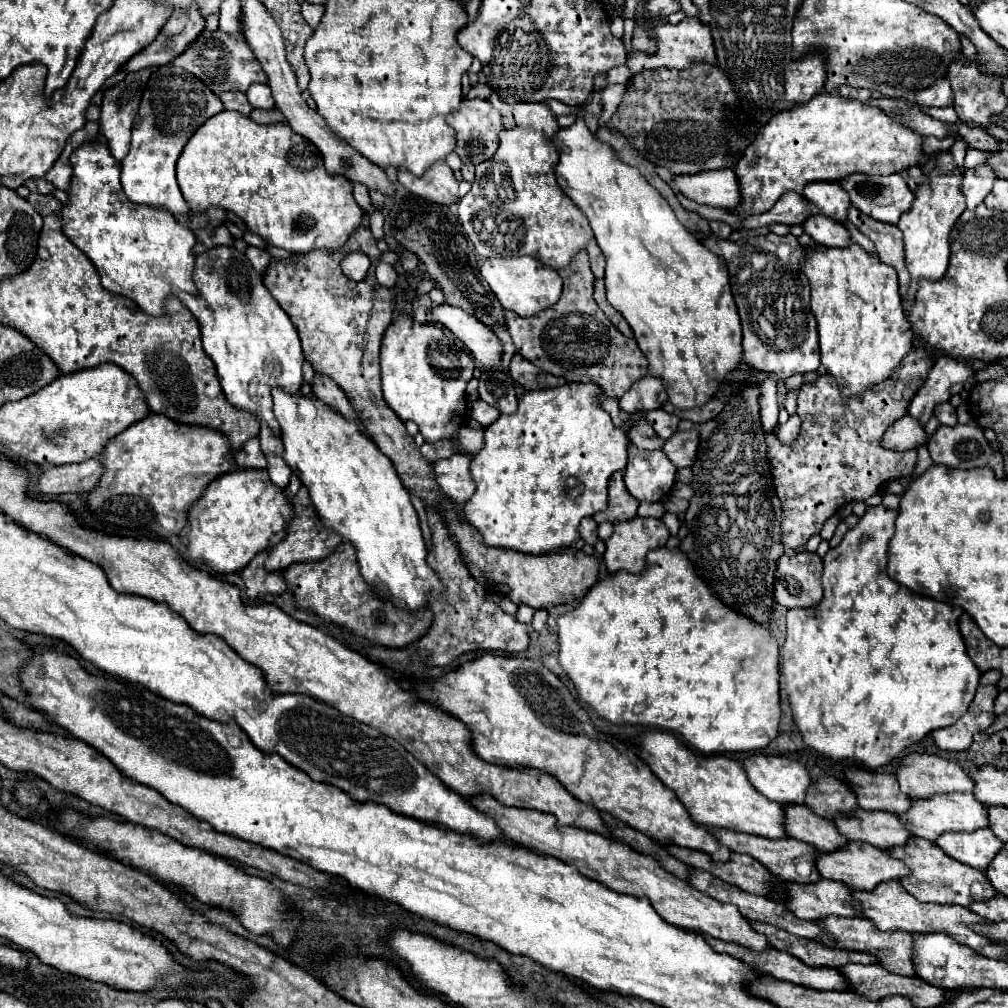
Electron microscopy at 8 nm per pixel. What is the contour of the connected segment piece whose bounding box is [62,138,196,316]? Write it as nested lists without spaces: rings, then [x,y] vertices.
[[[94,138],[90,142],[84,142],[74,154],[72,154],[72,186],[68,190],[70,200],[62,208],[62,230],[78,246],[96,266],[102,286],[114,294],[126,294],[130,300],[134,300],[146,314],[160,316],[166,312],[166,300],[172,296],[174,288],[182,288],[190,294],[196,294],[196,284],[192,282],[192,270],[194,270],[194,254],[192,248],[196,244],[196,236],[192,230],[182,228],[176,218],[166,212],[152,206],[136,206],[128,202],[122,186],[120,186],[120,162],[116,162],[108,150],[108,144],[104,138]]]

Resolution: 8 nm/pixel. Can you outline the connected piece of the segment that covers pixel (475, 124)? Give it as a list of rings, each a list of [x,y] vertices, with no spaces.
[[[464,98],[456,112],[452,112],[448,118],[448,124],[456,130],[456,154],[462,158],[462,162],[480,164],[484,160],[490,160],[498,150],[498,134],[504,130],[504,122],[500,112],[484,98]]]

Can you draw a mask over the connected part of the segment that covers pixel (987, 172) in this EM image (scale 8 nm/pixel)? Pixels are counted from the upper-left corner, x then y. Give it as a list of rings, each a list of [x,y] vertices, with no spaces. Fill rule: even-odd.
[[[988,164],[978,166],[974,170],[966,170],[962,174],[962,194],[966,196],[968,210],[976,208],[986,198],[986,194],[992,190],[994,178],[996,174],[988,168]]]

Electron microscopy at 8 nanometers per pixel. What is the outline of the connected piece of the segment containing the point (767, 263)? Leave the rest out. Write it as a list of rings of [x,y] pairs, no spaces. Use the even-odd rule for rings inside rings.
[[[770,234],[770,252],[762,248],[742,248],[732,240],[722,240],[716,236],[708,236],[704,244],[718,252],[730,270],[730,284],[732,294],[738,306],[738,314],[742,320],[742,348],[744,348],[744,362],[756,370],[776,374],[780,380],[786,380],[792,374],[806,374],[820,366],[820,348],[818,348],[818,332],[816,320],[810,312],[810,286],[806,276],[802,274],[802,262],[806,260],[806,250],[798,242],[796,236],[774,236]],[[750,258],[758,258],[758,264],[752,264]]]

